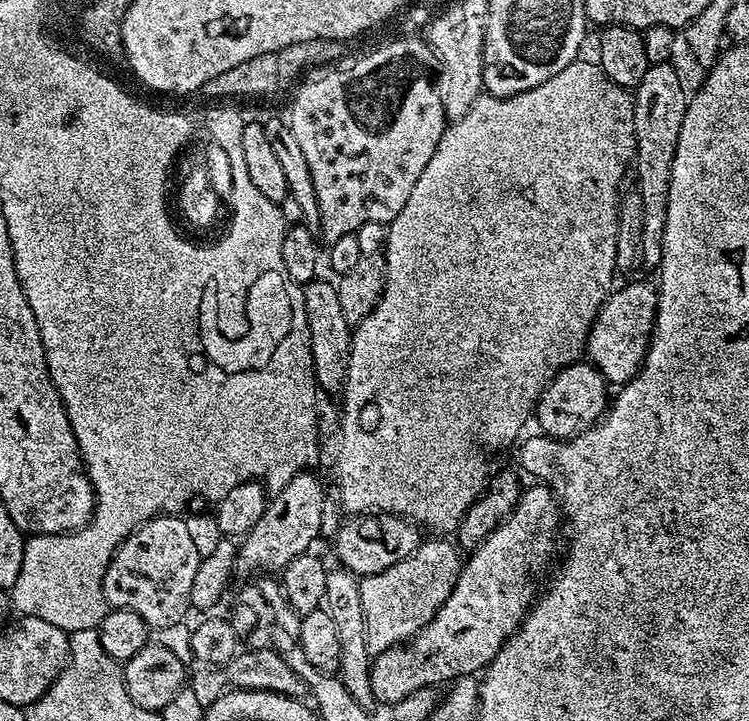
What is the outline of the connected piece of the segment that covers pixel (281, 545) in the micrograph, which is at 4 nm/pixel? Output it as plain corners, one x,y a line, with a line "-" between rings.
311,471
297,476
269,499
268,508
258,518
258,526
242,537
238,544
235,571
260,574
280,574
295,559
305,555
320,532
324,520
324,488
311,476

